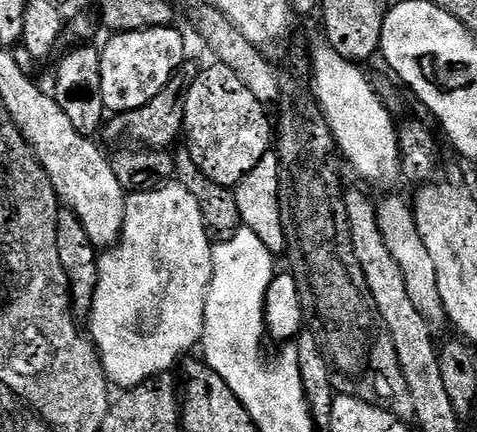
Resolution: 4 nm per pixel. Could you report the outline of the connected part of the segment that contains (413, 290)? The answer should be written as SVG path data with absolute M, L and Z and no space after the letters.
M388 197L382 203L377 204L377 223L384 237L388 251L395 257L404 274L404 283L407 286L408 297L412 300L420 315L424 317L431 330L439 331L447 324L446 313L443 308L440 291L438 291L438 279L433 260L427 251L415 225L413 208L409 202L402 201L398 197Z

